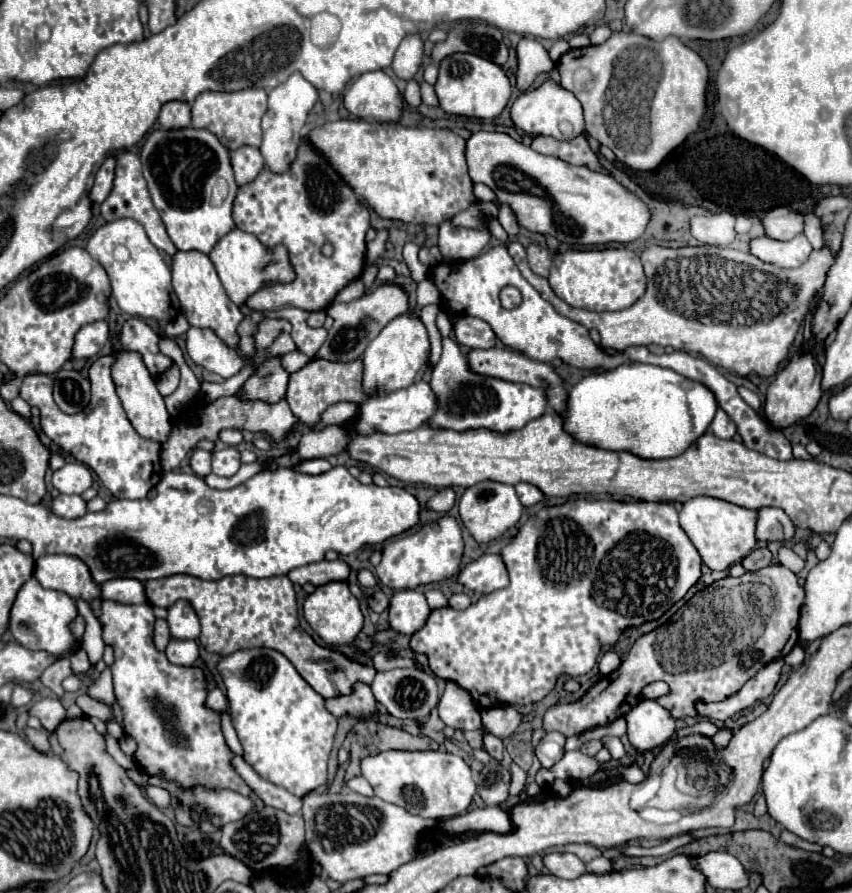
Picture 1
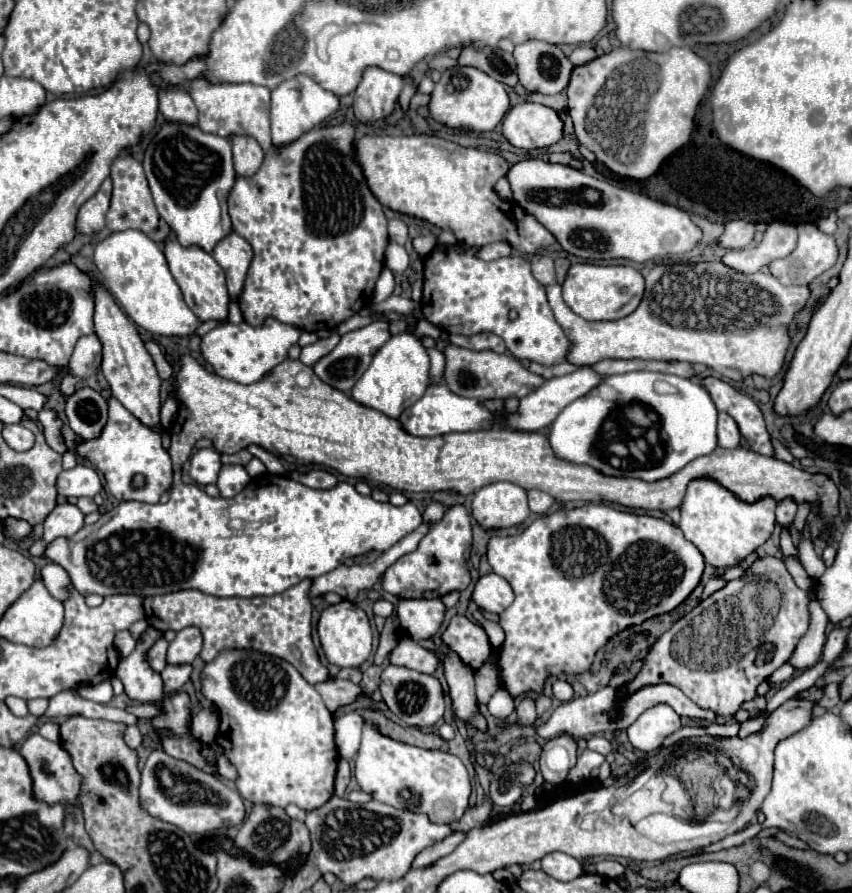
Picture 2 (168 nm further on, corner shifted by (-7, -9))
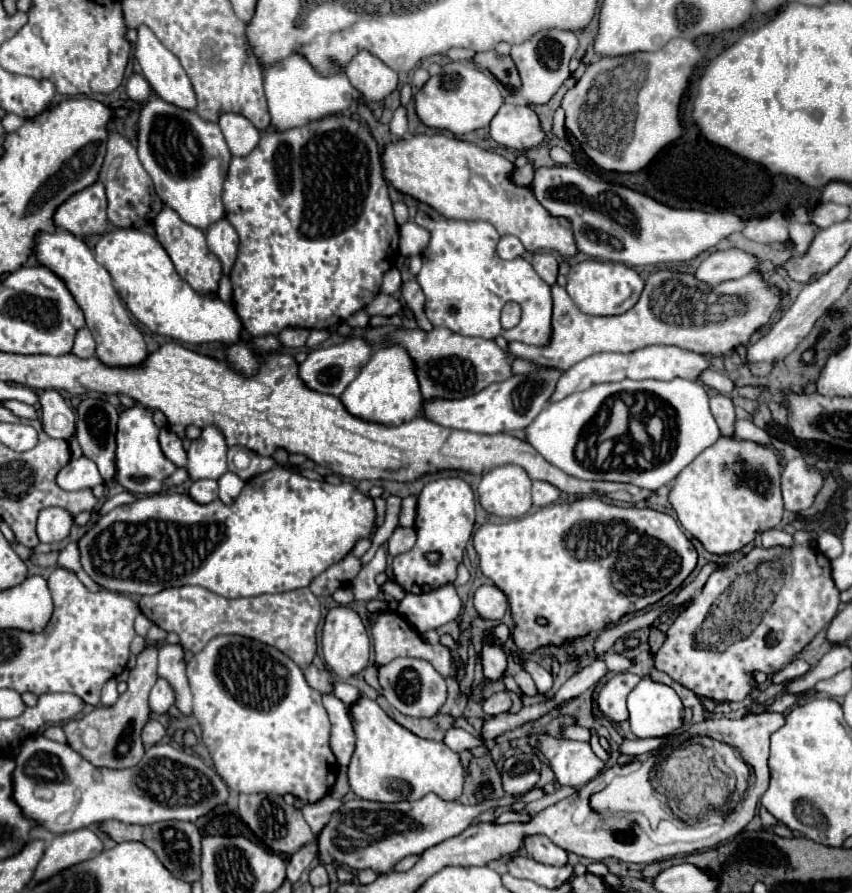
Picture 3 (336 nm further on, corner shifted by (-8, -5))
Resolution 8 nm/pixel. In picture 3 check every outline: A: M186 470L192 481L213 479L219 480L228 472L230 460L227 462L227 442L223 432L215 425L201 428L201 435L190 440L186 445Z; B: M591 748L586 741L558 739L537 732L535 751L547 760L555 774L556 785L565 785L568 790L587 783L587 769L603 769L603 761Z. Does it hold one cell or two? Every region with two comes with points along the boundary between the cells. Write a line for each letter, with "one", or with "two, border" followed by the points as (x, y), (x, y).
A: one
B: one

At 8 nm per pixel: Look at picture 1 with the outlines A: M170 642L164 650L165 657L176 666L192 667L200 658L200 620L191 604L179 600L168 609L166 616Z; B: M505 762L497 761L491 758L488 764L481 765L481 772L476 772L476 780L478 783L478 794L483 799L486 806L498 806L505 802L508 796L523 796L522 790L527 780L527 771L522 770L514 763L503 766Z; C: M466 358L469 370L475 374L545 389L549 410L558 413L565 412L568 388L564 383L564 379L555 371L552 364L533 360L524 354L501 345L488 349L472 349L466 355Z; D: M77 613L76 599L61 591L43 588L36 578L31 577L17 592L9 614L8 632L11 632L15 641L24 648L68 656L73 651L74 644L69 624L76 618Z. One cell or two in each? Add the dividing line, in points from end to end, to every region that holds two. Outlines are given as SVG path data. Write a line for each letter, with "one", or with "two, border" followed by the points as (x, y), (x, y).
A: two, border (170, 639), (195, 639), (197, 641)
B: two, border (509, 764), (511, 776), (510, 794)
C: one
D: one

